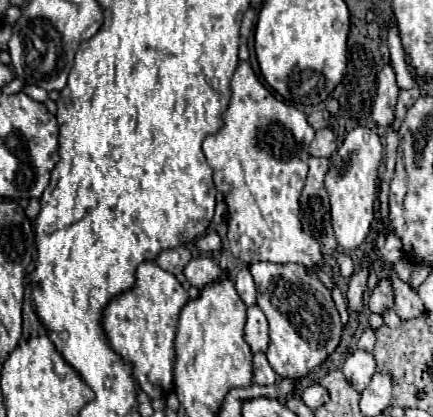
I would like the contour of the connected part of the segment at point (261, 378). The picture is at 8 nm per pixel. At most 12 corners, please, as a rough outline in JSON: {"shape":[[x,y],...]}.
{"shape":[[264,353],[254,355],[254,383],[274,385],[278,375]]}

